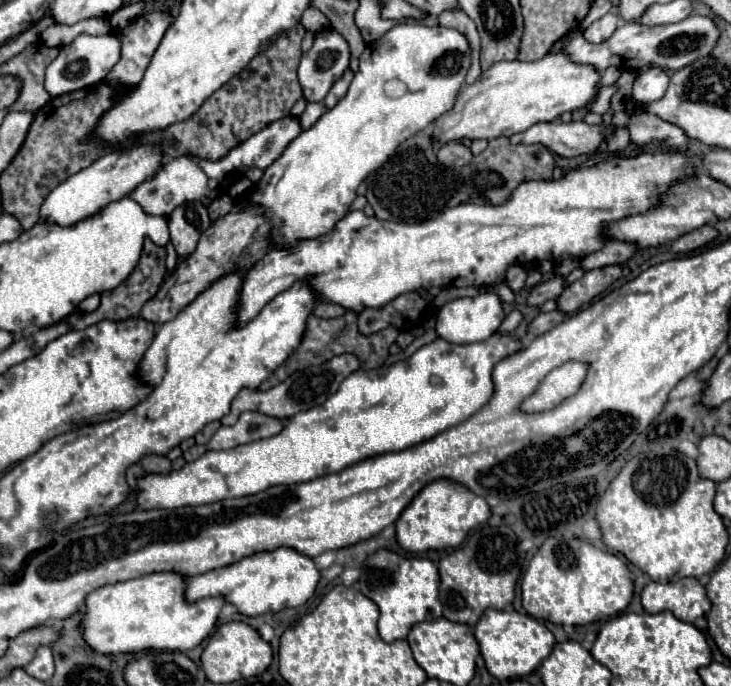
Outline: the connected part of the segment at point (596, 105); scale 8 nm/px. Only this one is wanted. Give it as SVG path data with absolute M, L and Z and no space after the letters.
M617 84L601 86L599 96L597 96L597 100L593 102L591 110L593 110L593 112L597 112L597 114L607 114L607 112L611 110L611 98L613 98L613 94L615 94L615 92L617 92Z

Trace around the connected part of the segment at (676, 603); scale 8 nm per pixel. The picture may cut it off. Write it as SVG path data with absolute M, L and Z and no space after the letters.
M683 578L671 584L649 582L641 592L641 604L649 614L671 610L679 620L691 624L711 608L705 588L697 578Z

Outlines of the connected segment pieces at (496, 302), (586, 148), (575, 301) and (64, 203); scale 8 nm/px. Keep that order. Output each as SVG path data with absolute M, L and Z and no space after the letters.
M483 286L477 296L459 296L447 302L437 314L437 334L453 344L471 344L487 340L503 322L505 312L493 286Z
M537 122L531 128L513 134L513 144L543 144L559 156L579 156L593 154L603 136L611 134L611 126L589 126L585 122Z
M603 266L597 270L585 272L585 276L571 286L557 298L557 310L571 316L585 304L589 304L595 296L605 292L617 278L621 276L621 266Z
M135 146L131 150L117 150L107 156L101 156L97 162L93 162L93 166L79 170L77 174L69 176L65 182L61 182L55 190L49 192L49 196L41 204L41 222L71 226L95 214L105 204L129 196L129 192L137 188L143 180L151 178L159 166L161 166L161 154L157 148L151 146Z

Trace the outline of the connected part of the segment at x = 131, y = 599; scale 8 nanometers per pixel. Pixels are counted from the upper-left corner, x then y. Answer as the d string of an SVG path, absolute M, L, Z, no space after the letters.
M177 572L145 574L141 578L101 586L87 600L83 620L85 642L103 654L143 652L143 650L181 650L199 646L213 630L225 598L211 596L197 602L185 598L187 578Z

